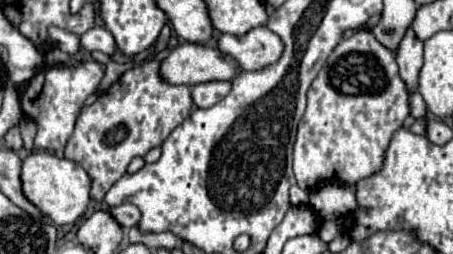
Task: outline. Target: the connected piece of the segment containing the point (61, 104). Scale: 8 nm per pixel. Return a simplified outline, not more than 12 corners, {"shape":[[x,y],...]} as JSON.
{"shape":[[97,61],[43,67],[23,89],[35,147],[63,157],[83,101],[103,79]]}

